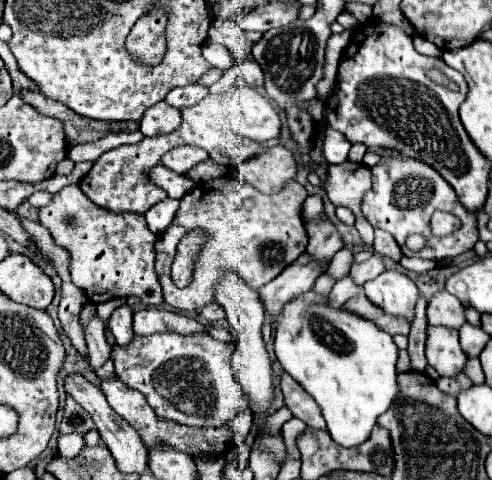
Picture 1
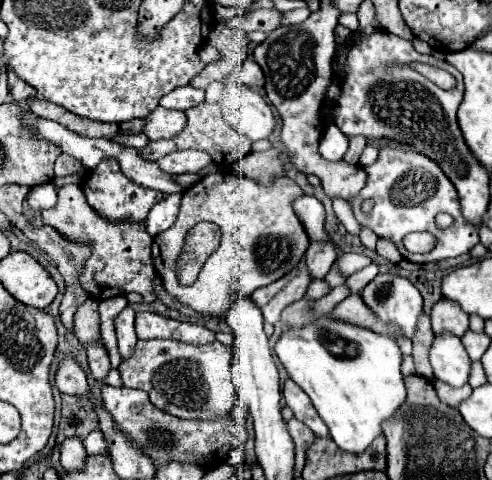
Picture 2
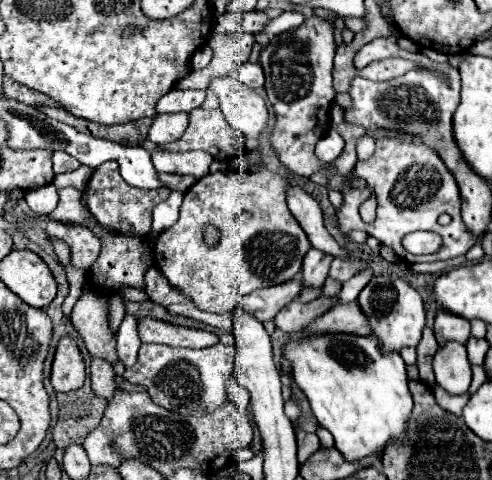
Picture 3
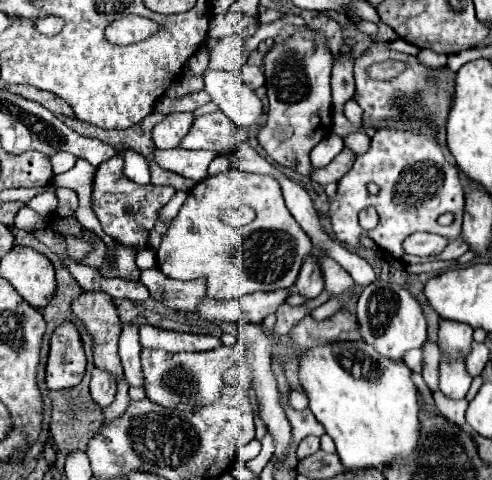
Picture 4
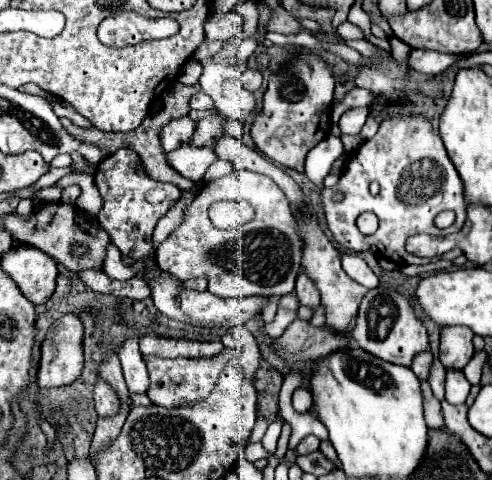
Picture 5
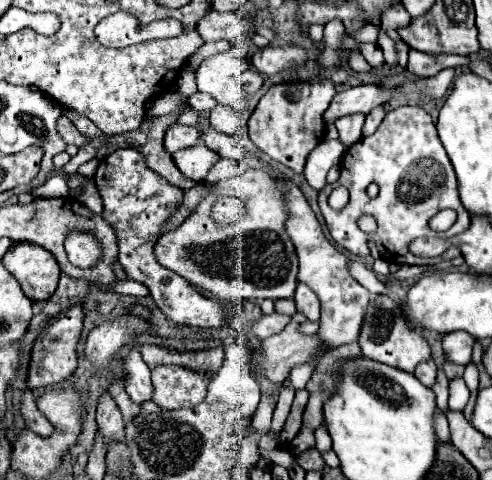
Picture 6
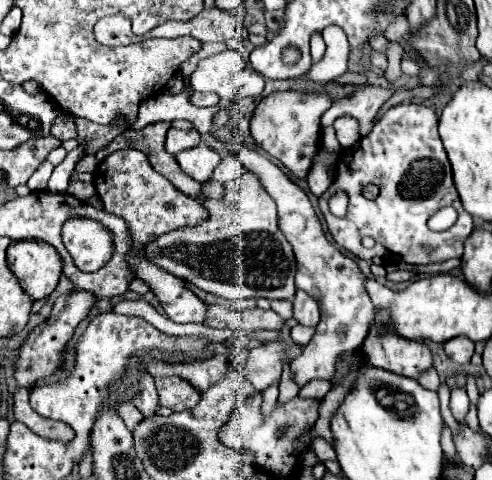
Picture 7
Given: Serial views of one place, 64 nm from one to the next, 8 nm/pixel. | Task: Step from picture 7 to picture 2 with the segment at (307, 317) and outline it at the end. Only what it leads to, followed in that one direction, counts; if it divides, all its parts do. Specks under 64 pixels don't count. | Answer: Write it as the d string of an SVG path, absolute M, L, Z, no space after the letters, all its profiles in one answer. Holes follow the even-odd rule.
M310 242L310 248L306 252L306 266L314 280L322 280L328 274L328 270L332 268L334 260L336 260L334 244Z

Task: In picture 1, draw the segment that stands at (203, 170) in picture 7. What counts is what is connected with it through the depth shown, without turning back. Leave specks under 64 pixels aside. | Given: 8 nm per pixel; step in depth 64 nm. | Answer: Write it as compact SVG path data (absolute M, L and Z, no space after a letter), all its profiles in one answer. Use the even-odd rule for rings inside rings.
M180 146L174 148L170 152L166 152L160 160L162 166L174 170L176 174L188 174L188 170L192 170L196 164L208 160L208 152L194 148L194 146Z

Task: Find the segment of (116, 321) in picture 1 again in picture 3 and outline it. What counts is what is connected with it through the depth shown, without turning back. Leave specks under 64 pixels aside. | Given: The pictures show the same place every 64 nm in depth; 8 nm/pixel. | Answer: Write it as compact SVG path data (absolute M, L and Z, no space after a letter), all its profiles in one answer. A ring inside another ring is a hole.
M124 316L120 330L118 330L118 340L116 340L116 350L120 356L120 362L124 364L124 368L132 368L136 364L138 358L138 350L140 350L140 338L138 338L138 322L134 316Z

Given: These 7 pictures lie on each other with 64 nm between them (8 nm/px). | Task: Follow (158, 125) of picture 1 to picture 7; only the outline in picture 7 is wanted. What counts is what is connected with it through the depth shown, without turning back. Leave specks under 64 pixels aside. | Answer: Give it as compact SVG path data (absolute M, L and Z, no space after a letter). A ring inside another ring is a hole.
M170 128L168 130L168 136L166 136L166 152L176 156L176 152L182 152L182 150L190 150L190 148L196 148L200 144L200 132L190 128L190 130L176 130L176 128Z

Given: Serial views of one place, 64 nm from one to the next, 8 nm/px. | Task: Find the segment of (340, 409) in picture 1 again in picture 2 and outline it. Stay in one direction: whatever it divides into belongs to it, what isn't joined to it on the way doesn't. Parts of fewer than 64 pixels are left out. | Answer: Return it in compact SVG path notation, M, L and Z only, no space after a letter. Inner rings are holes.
M318 316L312 324L288 330L276 342L276 354L284 364L290 378L310 396L318 416L330 430L332 440L336 446L348 454L362 454L378 436L382 436L382 424L392 420L400 406L406 402L406 386L402 376L402 352L398 344L390 336L374 334L364 328L356 328L330 316Z

